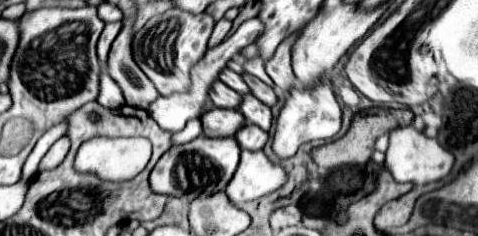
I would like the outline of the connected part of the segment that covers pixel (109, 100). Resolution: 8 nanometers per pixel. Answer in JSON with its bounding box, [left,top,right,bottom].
[98,72,126,108]

